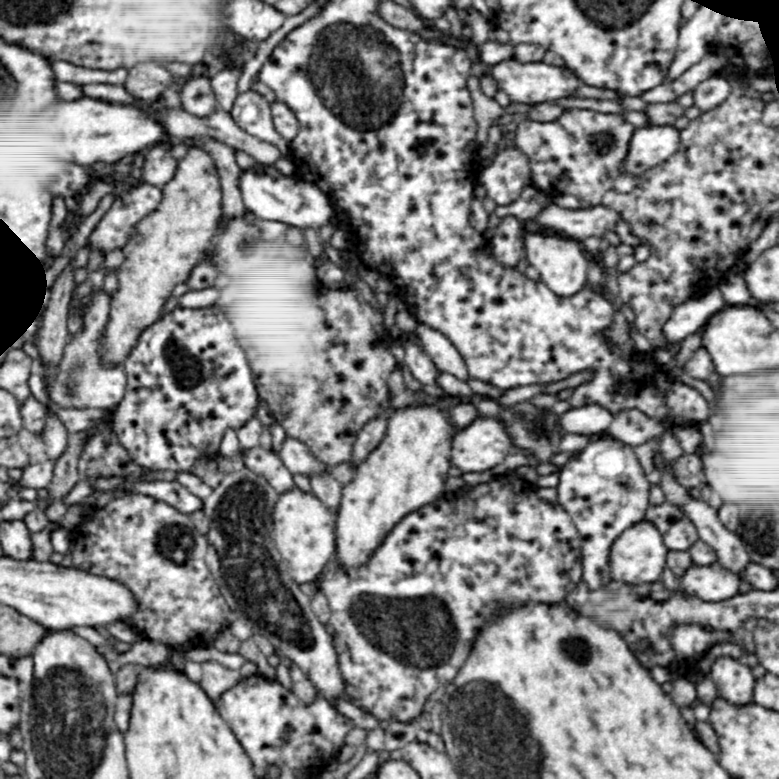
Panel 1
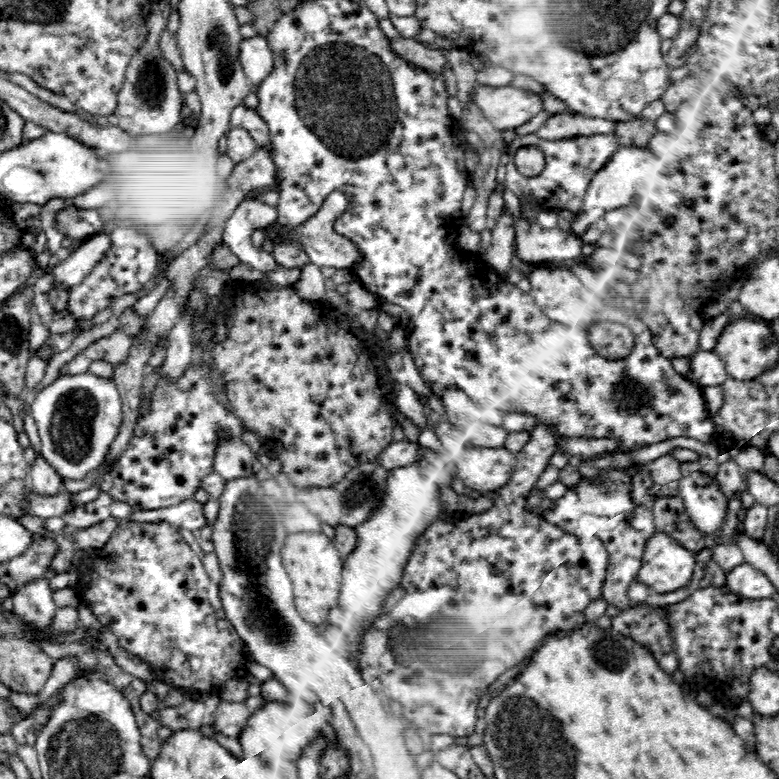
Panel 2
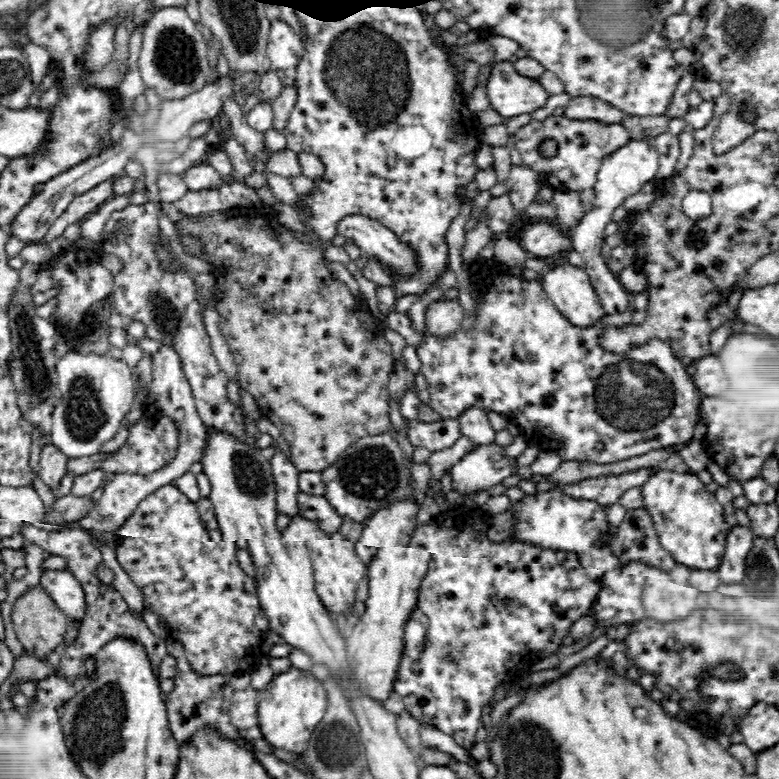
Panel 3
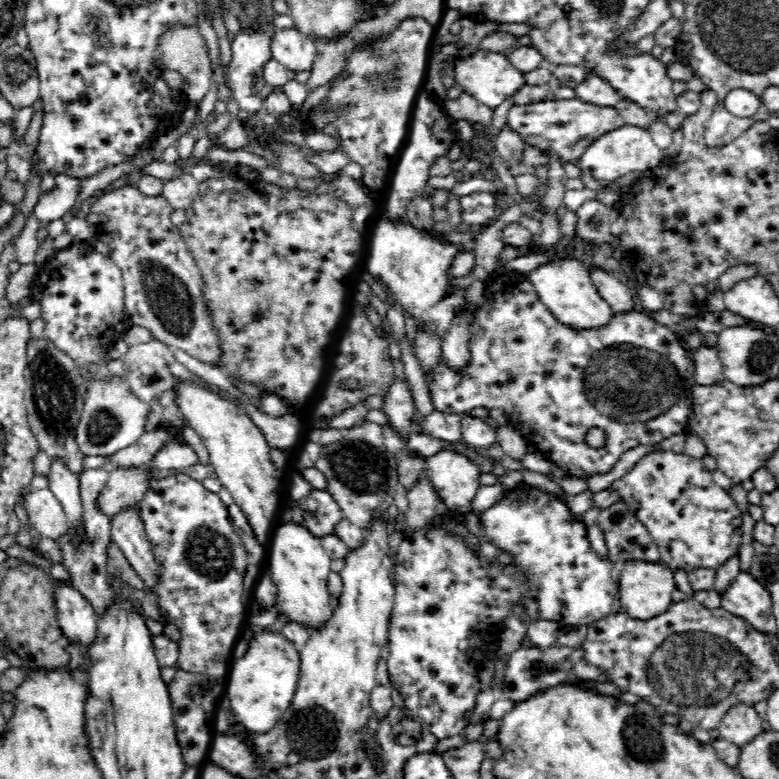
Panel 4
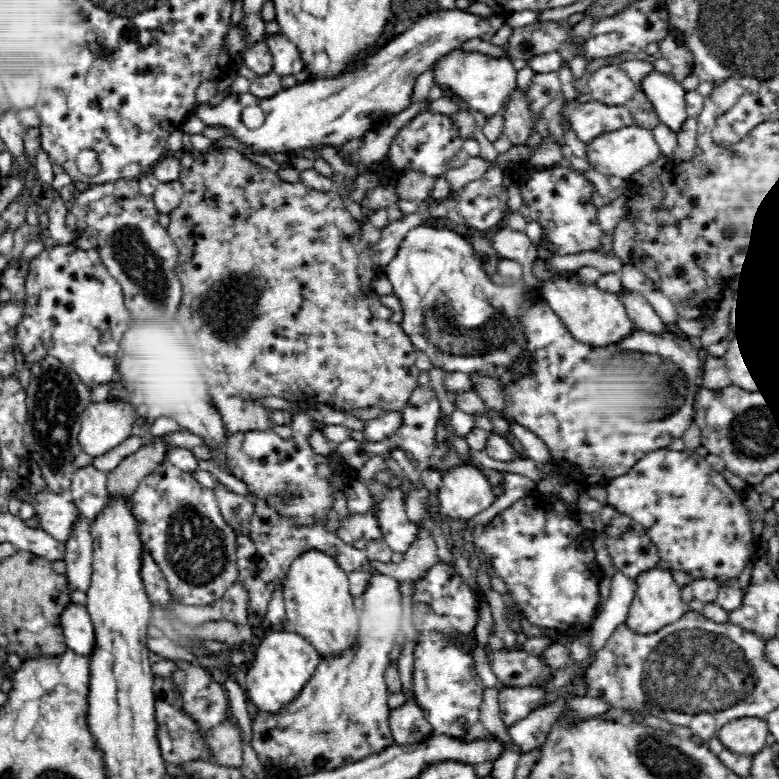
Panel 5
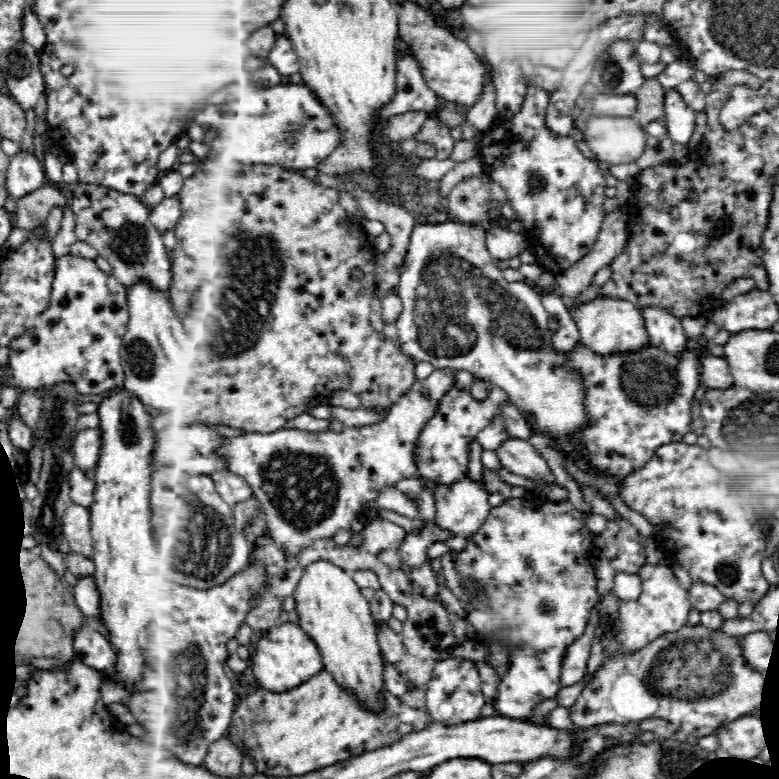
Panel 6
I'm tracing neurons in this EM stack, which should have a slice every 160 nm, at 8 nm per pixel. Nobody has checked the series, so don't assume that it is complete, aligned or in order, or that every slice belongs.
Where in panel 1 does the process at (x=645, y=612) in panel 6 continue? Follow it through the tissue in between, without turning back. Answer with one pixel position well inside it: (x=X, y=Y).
(x=638, y=557)

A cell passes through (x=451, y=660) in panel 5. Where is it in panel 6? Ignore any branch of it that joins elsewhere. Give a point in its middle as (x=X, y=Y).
(x=455, y=696)

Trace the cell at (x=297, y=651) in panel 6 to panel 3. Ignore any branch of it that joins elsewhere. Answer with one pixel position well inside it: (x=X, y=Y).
(x=290, y=708)

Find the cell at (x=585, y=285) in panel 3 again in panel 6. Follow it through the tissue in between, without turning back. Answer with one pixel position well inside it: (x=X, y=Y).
(x=607, y=325)

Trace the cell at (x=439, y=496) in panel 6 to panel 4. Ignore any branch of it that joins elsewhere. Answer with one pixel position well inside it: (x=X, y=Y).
(x=456, y=477)

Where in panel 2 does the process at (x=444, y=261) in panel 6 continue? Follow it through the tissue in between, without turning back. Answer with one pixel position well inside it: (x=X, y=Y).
(x=316, y=236)

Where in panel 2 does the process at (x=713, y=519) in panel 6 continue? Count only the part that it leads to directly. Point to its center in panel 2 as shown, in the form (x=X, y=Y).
(x=706, y=504)

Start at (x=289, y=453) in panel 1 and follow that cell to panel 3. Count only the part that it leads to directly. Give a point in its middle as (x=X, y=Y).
(x=372, y=474)

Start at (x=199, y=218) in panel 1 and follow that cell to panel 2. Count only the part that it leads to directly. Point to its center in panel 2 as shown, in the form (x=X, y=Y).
(x=210, y=37)

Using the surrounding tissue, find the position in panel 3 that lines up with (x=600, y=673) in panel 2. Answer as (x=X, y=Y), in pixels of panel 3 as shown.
(x=593, y=683)

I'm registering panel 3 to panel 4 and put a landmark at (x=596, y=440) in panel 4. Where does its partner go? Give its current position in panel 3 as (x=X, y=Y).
(x=602, y=451)

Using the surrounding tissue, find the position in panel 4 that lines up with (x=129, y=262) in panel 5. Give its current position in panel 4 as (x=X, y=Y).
(x=141, y=266)

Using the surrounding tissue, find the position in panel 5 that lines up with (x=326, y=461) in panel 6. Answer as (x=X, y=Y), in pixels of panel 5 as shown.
(x=325, y=466)

